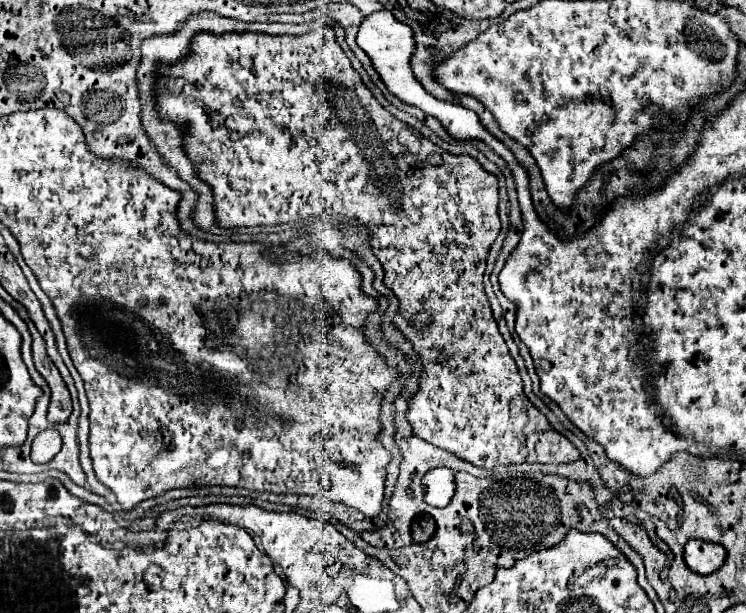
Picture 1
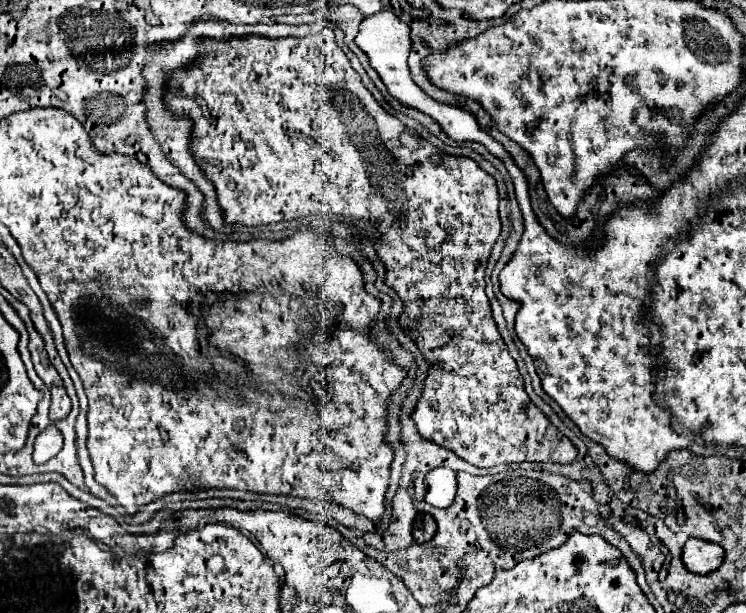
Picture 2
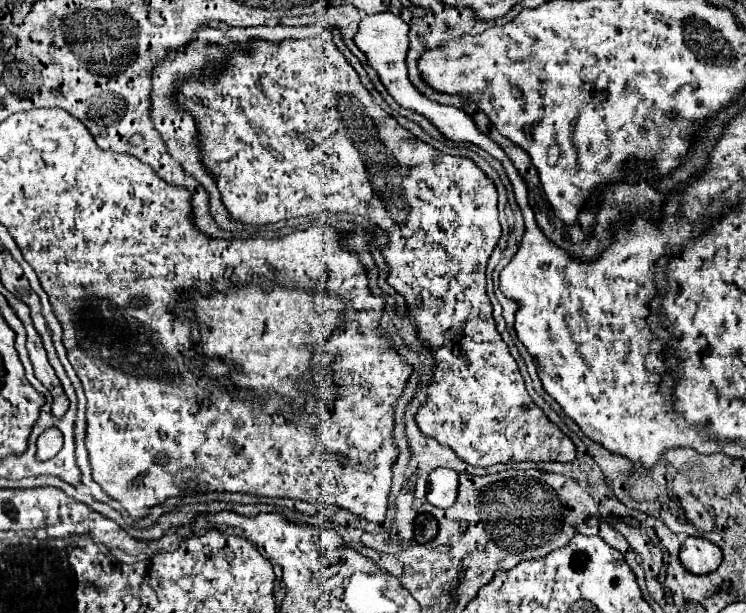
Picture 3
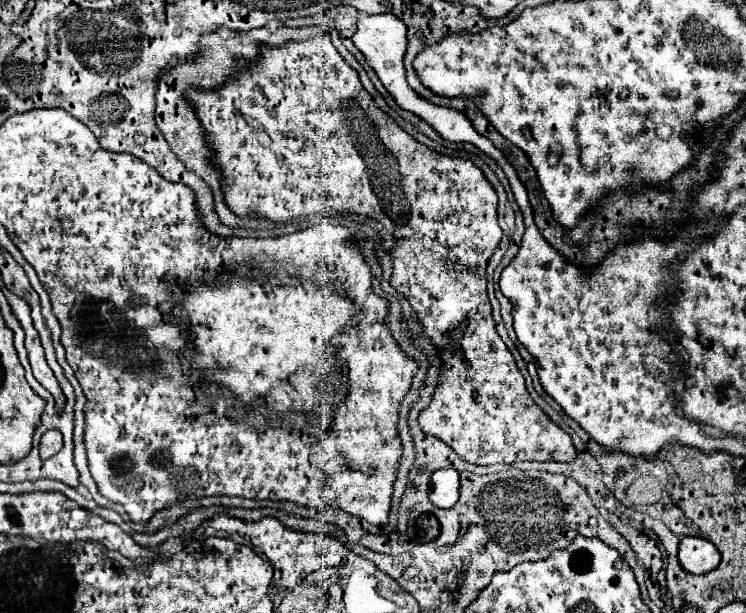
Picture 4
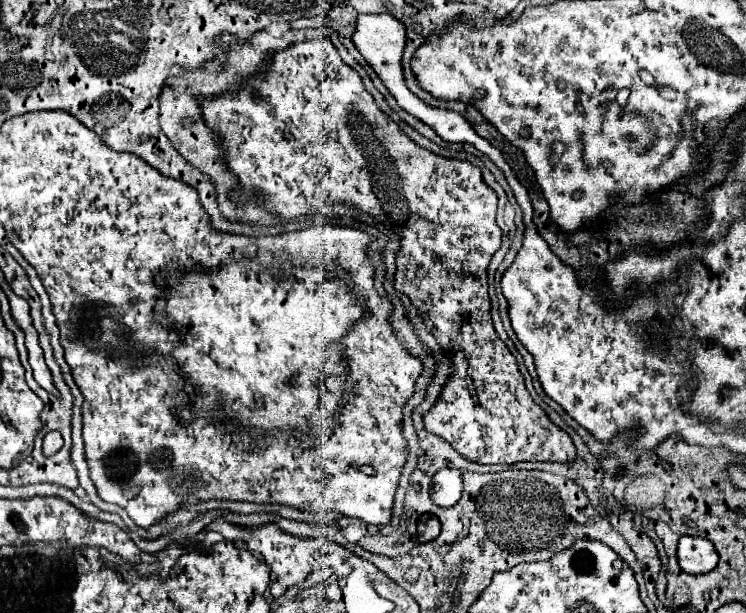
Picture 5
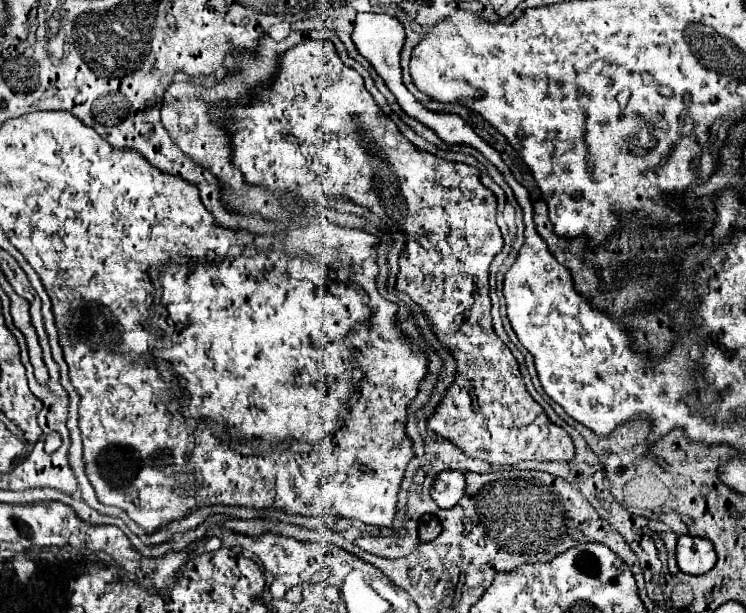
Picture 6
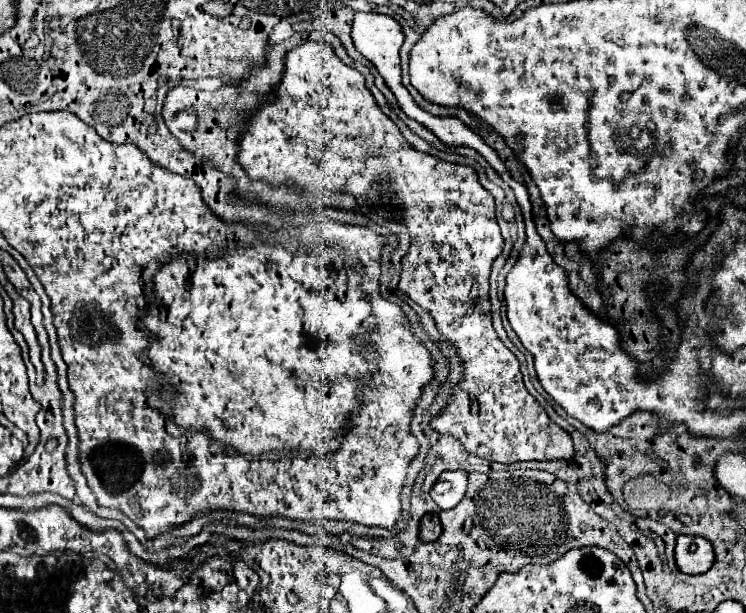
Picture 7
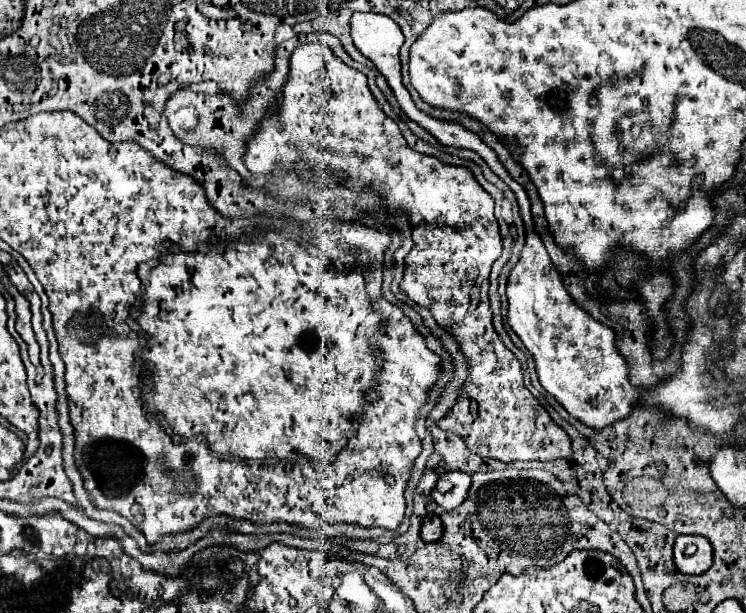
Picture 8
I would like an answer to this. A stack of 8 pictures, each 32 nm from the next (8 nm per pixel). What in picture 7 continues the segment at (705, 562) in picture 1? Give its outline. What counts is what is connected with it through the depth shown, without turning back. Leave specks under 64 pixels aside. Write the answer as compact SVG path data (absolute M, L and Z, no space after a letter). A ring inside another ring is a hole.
M678 536L676 538L676 566L684 574L704 574L714 564L714 548L706 538L700 536ZM696 544L696 552L688 552L688 548Z

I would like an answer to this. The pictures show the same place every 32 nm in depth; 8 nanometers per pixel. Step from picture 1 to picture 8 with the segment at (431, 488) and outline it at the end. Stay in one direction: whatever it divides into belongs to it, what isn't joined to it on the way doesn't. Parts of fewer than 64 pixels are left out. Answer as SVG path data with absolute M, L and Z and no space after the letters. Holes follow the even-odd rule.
M444 472L432 490L432 498L444 510L454 510L468 496L470 482L468 472Z

